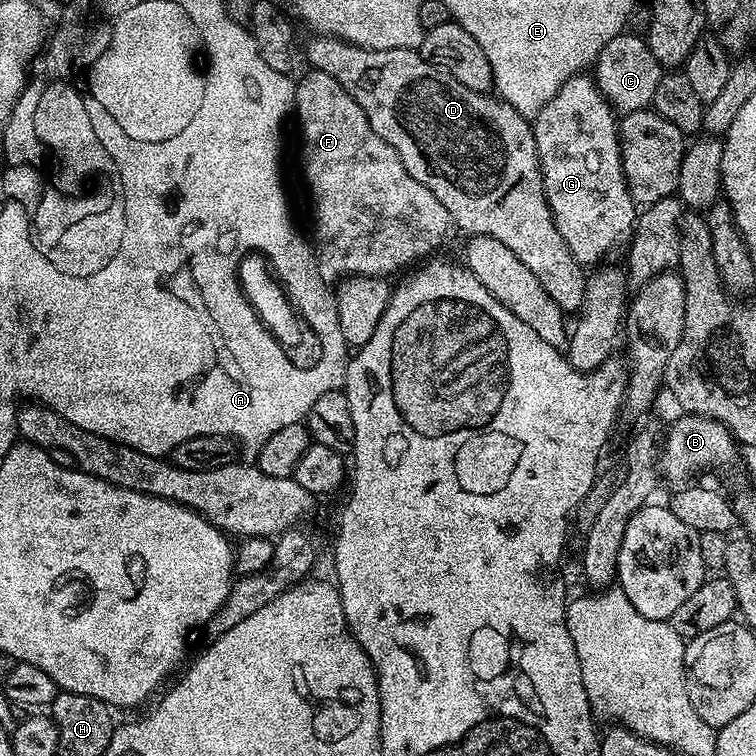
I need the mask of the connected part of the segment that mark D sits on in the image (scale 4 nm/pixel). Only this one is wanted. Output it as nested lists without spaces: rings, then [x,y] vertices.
[[[312,34],[312,37],[308,40],[308,45],[305,48],[303,45],[302,52],[303,55],[304,52],[308,55],[308,60],[312,63],[309,65],[315,71],[322,74],[330,74],[330,78],[334,78],[334,82],[338,82],[338,86],[342,86],[342,90],[346,90],[346,94],[350,94],[350,98],[354,98],[354,102],[358,102],[358,106],[362,106],[362,110],[366,114],[374,134],[378,134],[378,138],[382,138],[382,142],[390,142],[390,146],[394,146],[398,158],[402,158],[402,166],[406,166],[406,170],[410,175],[418,178],[418,182],[422,182],[422,186],[426,186],[430,190],[430,194],[434,194],[434,198],[438,198],[438,202],[442,202],[442,206],[446,206],[448,219],[455,227],[457,224],[469,237],[489,236],[497,239],[498,242],[502,242],[506,249],[512,250],[518,256],[519,261],[534,274],[543,290],[561,308],[564,314],[570,314],[570,312],[572,312],[571,314],[579,313],[580,307],[584,305],[584,295],[586,294],[586,272],[574,258],[570,246],[566,246],[562,234],[558,234],[556,229],[556,223],[544,193],[544,179],[540,173],[538,146],[534,142],[534,134],[532,133],[532,124],[529,117],[518,114],[518,110],[514,110],[509,104],[504,103],[503,100],[495,95],[475,92],[470,90],[470,86],[462,86],[462,82],[458,82],[448,72],[440,71],[431,60],[424,59],[419,51],[410,48],[370,50],[362,46],[354,46],[350,42],[339,40],[333,36]]]

